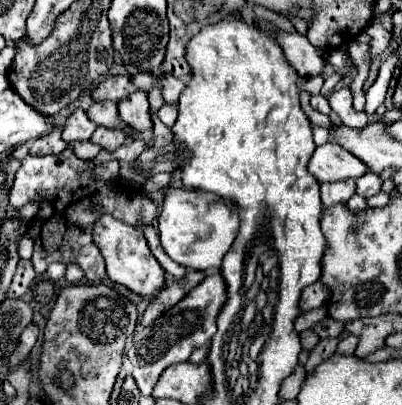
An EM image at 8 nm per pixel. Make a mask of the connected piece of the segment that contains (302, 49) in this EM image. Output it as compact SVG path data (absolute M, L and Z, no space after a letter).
M276 32L276 38L284 50L284 56L292 64L292 68L302 76L302 78L314 78L322 76L324 70L324 58L316 52L316 48L308 42L306 36L302 34L286 34L286 32Z

